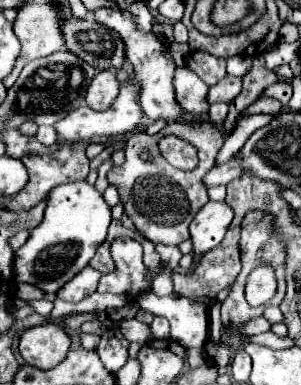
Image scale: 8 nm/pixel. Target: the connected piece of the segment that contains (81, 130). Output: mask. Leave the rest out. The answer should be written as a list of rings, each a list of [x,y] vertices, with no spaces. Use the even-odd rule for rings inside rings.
[[[128,77],[122,83],[120,95],[116,97],[116,101],[110,109],[94,111],[88,105],[82,105],[82,107],[74,109],[62,121],[56,123],[58,137],[64,139],[64,141],[92,141],[94,137],[122,137],[122,135],[134,131],[140,125],[142,117],[144,117],[144,111],[140,109],[140,103],[138,103],[138,95],[140,95],[140,87],[136,85],[134,77]]]

